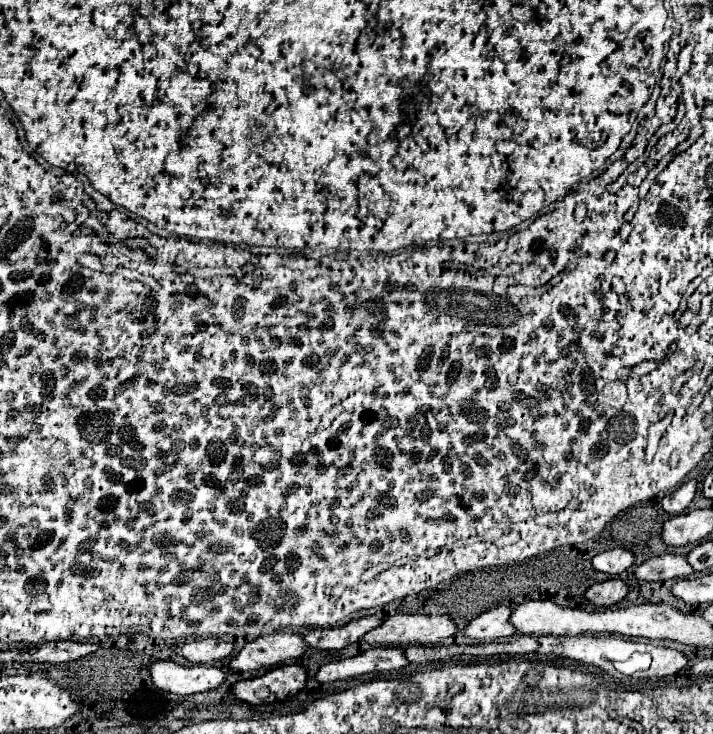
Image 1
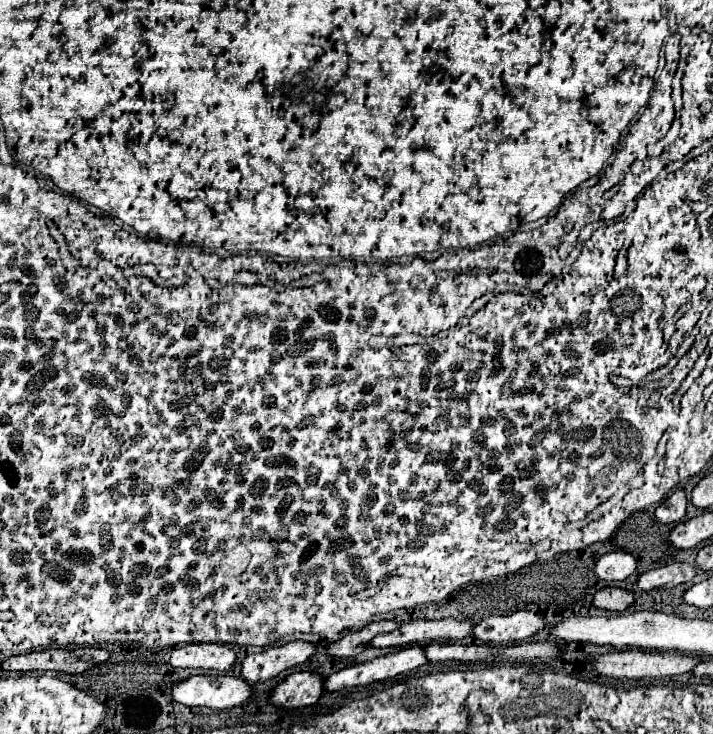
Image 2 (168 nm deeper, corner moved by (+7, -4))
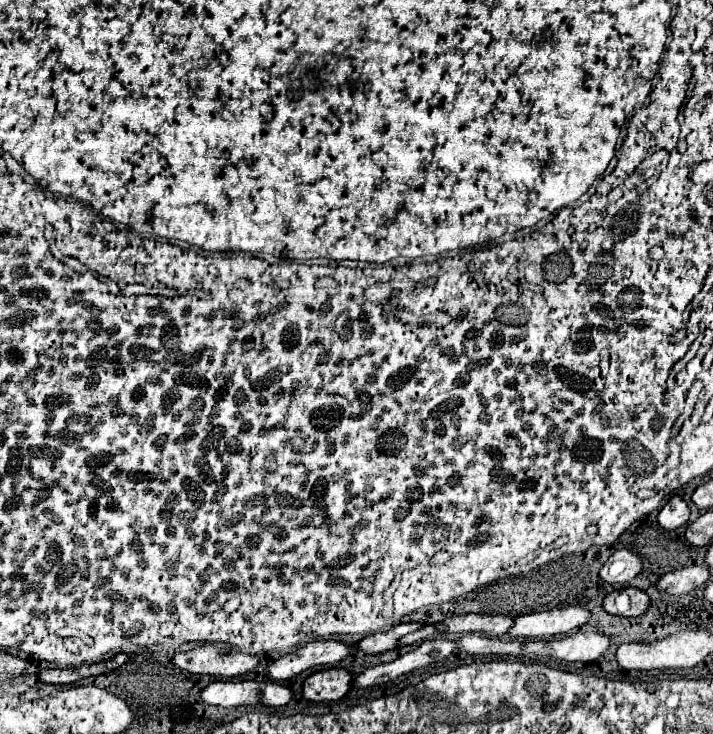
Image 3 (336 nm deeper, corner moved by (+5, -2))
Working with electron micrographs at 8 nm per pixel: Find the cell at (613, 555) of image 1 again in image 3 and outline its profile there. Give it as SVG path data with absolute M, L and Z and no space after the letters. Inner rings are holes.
M617 550L615 554L609 556L609 560L603 564L599 576L601 580L609 582L609 584L625 584L629 580L633 580L643 568L641 558L631 552L631 550Z

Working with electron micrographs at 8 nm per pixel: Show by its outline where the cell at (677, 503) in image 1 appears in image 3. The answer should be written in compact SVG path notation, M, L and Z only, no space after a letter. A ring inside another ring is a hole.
M671 496L657 516L657 522L663 530L677 530L679 526L687 524L687 520L689 520L689 506L681 496Z

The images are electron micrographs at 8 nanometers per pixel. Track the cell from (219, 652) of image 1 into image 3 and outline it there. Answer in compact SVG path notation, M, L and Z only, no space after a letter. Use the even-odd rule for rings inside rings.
M205 644L197 646L189 652L179 652L173 658L173 664L181 670L193 672L193 674L209 674L209 676L221 676L221 678L233 678L243 676L249 672L255 672L259 666L259 658L243 652L229 652L221 654L215 646Z

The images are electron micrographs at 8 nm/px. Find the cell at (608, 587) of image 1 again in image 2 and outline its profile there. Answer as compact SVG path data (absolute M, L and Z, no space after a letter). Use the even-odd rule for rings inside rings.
M607 586L595 592L593 596L593 606L605 608L605 610L625 610L633 604L633 594L623 588Z

